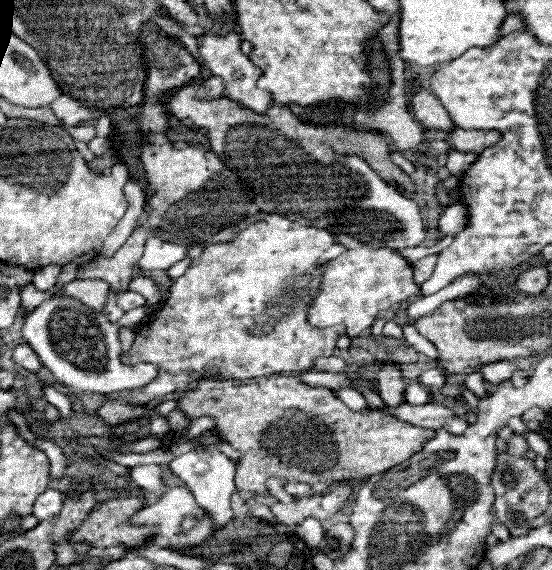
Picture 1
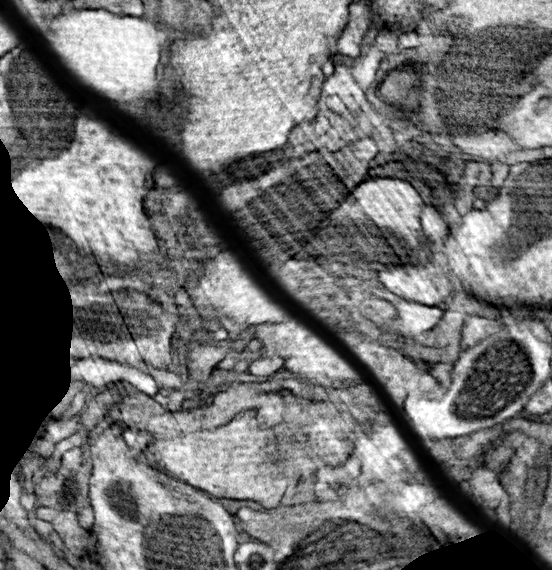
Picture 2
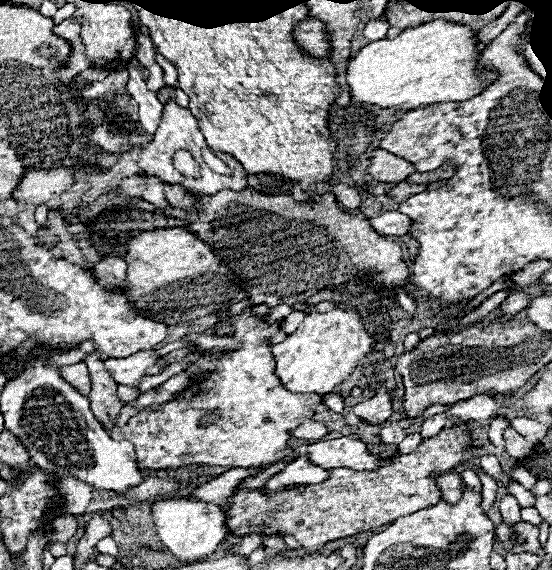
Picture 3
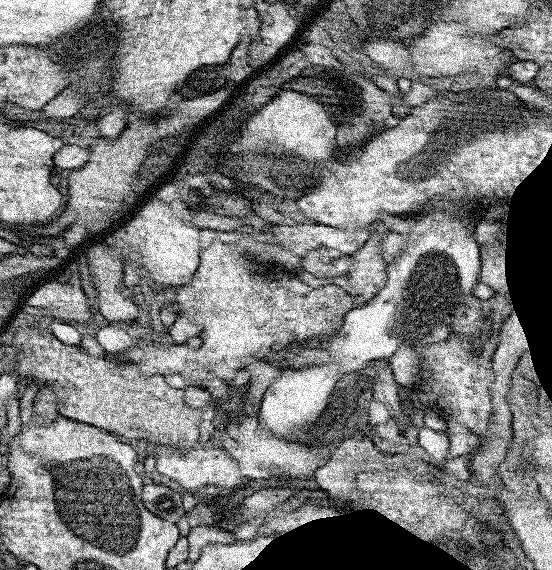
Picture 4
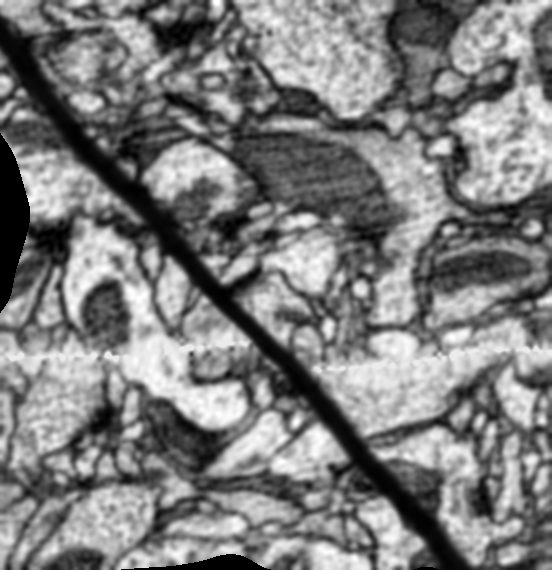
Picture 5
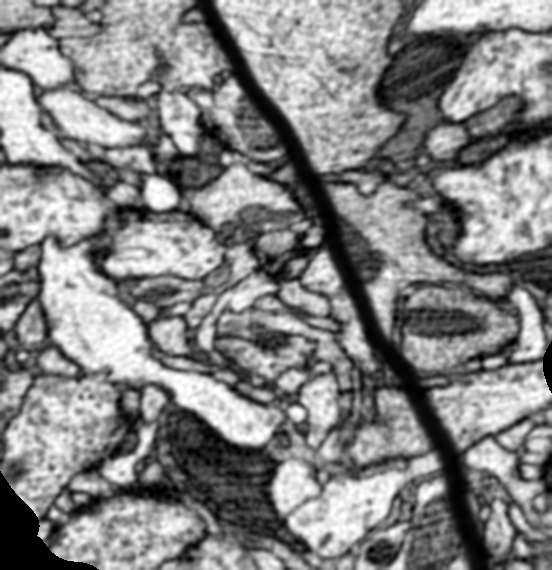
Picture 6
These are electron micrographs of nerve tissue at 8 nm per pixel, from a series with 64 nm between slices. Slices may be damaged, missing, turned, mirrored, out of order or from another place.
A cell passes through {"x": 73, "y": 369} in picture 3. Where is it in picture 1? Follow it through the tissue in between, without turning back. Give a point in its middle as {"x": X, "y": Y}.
{"x": 93, "y": 292}

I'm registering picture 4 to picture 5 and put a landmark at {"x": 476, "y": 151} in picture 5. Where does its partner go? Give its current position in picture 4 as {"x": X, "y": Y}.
{"x": 36, "y": 170}

